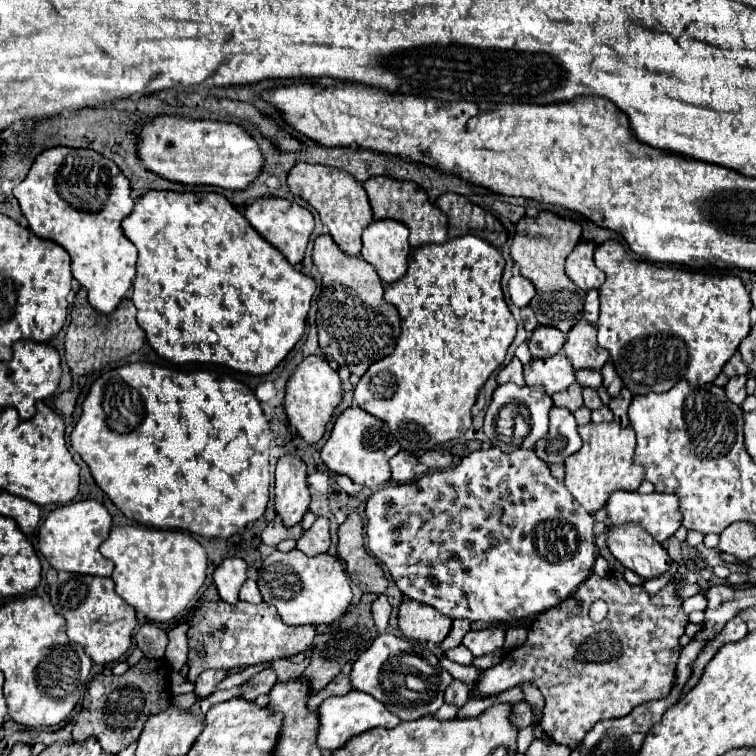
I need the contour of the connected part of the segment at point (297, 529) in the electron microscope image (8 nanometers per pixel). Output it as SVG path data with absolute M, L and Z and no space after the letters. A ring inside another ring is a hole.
M276 516L276 518L266 526L266 530L262 532L262 542L268 544L268 546L276 546L276 544L282 542L282 540L288 540L288 538L298 540L300 536L302 536L302 526L300 526L300 524L296 524L296 526L292 526L292 528L286 528L286 526L282 524L280 516Z

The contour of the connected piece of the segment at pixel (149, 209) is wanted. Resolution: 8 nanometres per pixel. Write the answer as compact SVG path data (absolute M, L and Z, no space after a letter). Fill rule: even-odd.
M150 190L136 200L136 206L130 216L122 222L124 234L134 242L138 248L138 264L136 264L136 278L134 278L134 292L132 302L138 308L138 324L146 332L150 346L168 362L186 364L186 362L212 362L222 364L232 370L262 376L276 368L280 360L292 350L292 346L302 338L306 328L306 316L310 310L310 300L316 290L316 282L310 276L304 276L296 268L288 264L288 260L276 250L270 242L260 238L260 234L252 228L252 224L228 202L222 194L216 192L172 192L172 190Z

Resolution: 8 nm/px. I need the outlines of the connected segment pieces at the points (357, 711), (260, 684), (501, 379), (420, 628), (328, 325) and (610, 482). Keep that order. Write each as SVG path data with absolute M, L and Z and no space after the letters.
M350 690L350 694L344 694L344 696L326 698L316 712L320 716L320 726L316 730L316 734L318 734L316 742L318 742L320 750L328 750L328 752L338 750L340 746L346 744L348 738L362 734L370 728L378 728L378 726L394 728L394 726L400 724L400 718L396 718L392 712L388 712L382 706L382 702L378 702L370 694L364 694L364 692L358 692L358 690Z
M264 668L262 672L254 674L250 680L246 680L244 684L240 684L240 690L242 690L240 698L244 698L244 700L256 700L256 696L268 694L270 688L274 686L274 682L276 682L274 670L272 668Z
M512 358L510 364L506 364L500 372L498 372L498 384L506 384L506 382L514 382L518 386L524 386L524 378L522 378L522 364L518 358Z
M404 600L398 608L398 628L410 640L440 644L450 632L452 620L432 606Z
M330 234L314 240L312 260L322 274L322 290L318 298L318 344L328 360L348 366L352 376L360 378L370 364L394 352L400 336L398 310L382 298L384 286L376 270L358 256L344 254Z
M590 422L586 426L578 426L578 432L580 432L584 444L576 454L572 454L564 460L564 464L566 464L564 486L568 488L568 492L588 512L596 512L596 510L604 508L610 492L614 492L614 490L636 492L640 482L644 480L644 468L632 464L634 446L636 446L634 430L630 426L622 428L616 422L602 422L602 424Z

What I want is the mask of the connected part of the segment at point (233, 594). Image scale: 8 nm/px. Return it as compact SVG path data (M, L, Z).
M226 558L212 574L214 584L220 592L220 598L228 604L238 602L238 590L246 580L248 564L242 558Z

